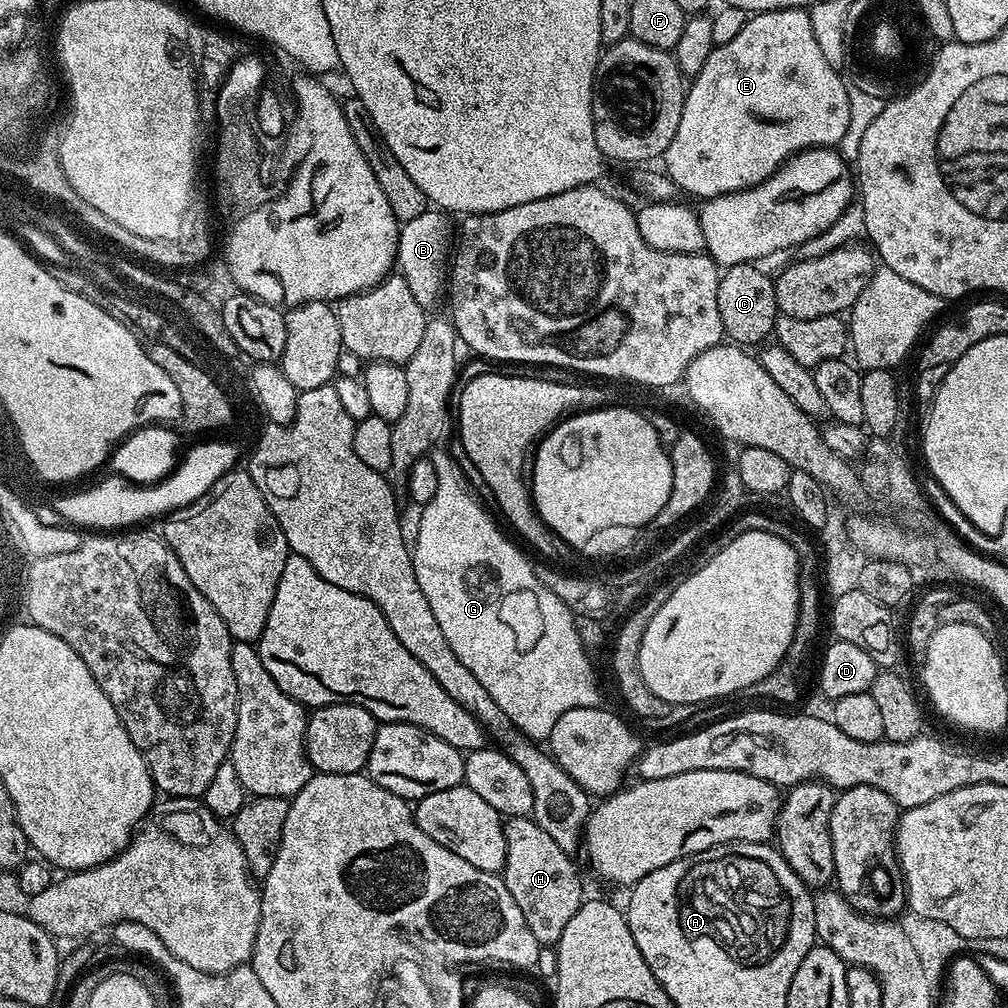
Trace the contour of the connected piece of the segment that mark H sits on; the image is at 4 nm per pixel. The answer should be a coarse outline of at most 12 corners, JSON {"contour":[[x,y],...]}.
{"contour":[[531,815],[504,820],[502,877],[541,946],[586,893]]}

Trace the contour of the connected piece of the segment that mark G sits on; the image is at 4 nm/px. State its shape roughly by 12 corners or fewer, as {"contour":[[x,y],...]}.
{"contour":[[446,453],[412,565],[513,729],[601,703],[577,617]]}

